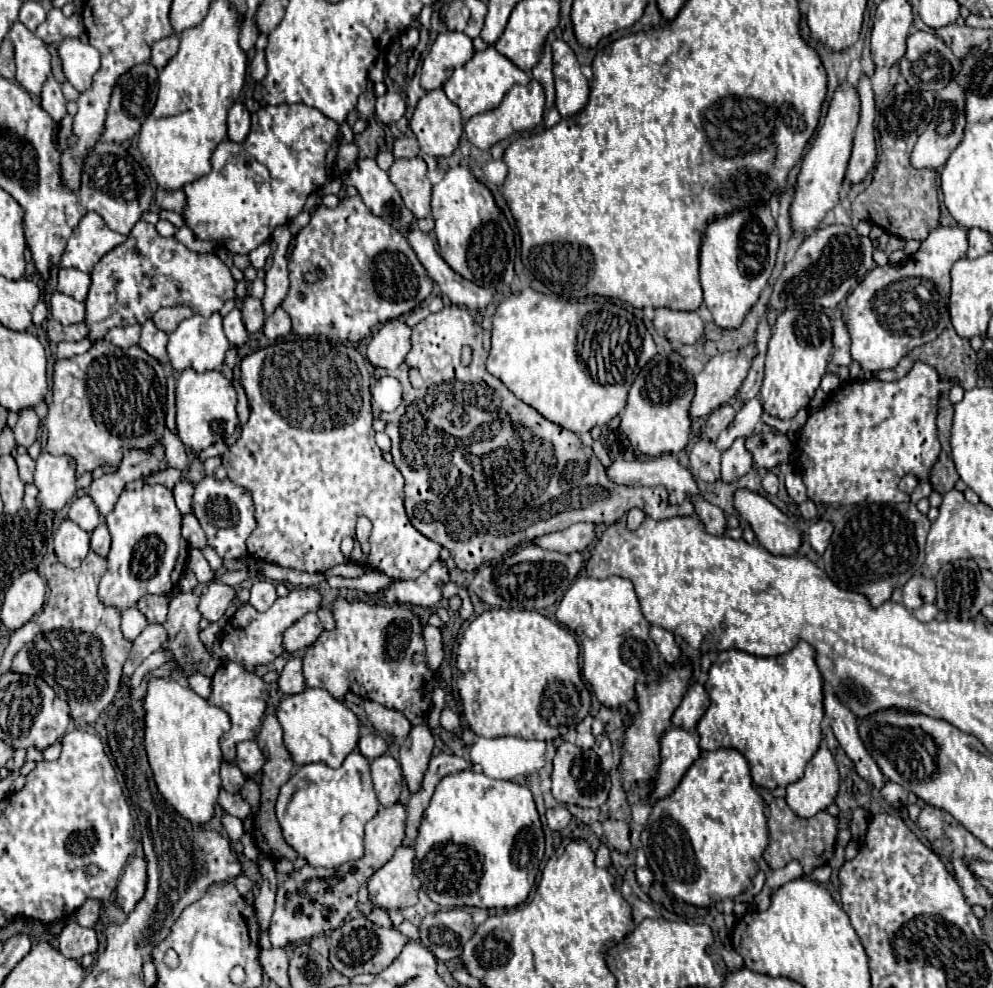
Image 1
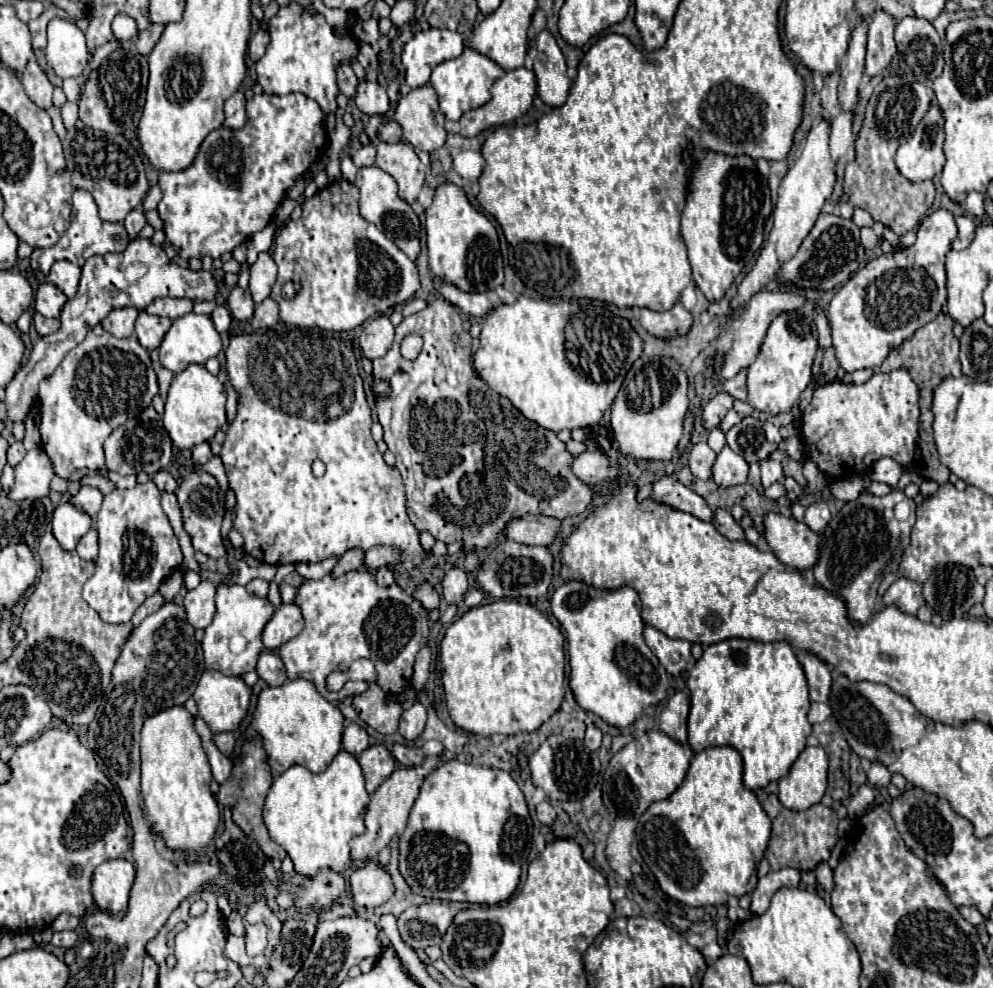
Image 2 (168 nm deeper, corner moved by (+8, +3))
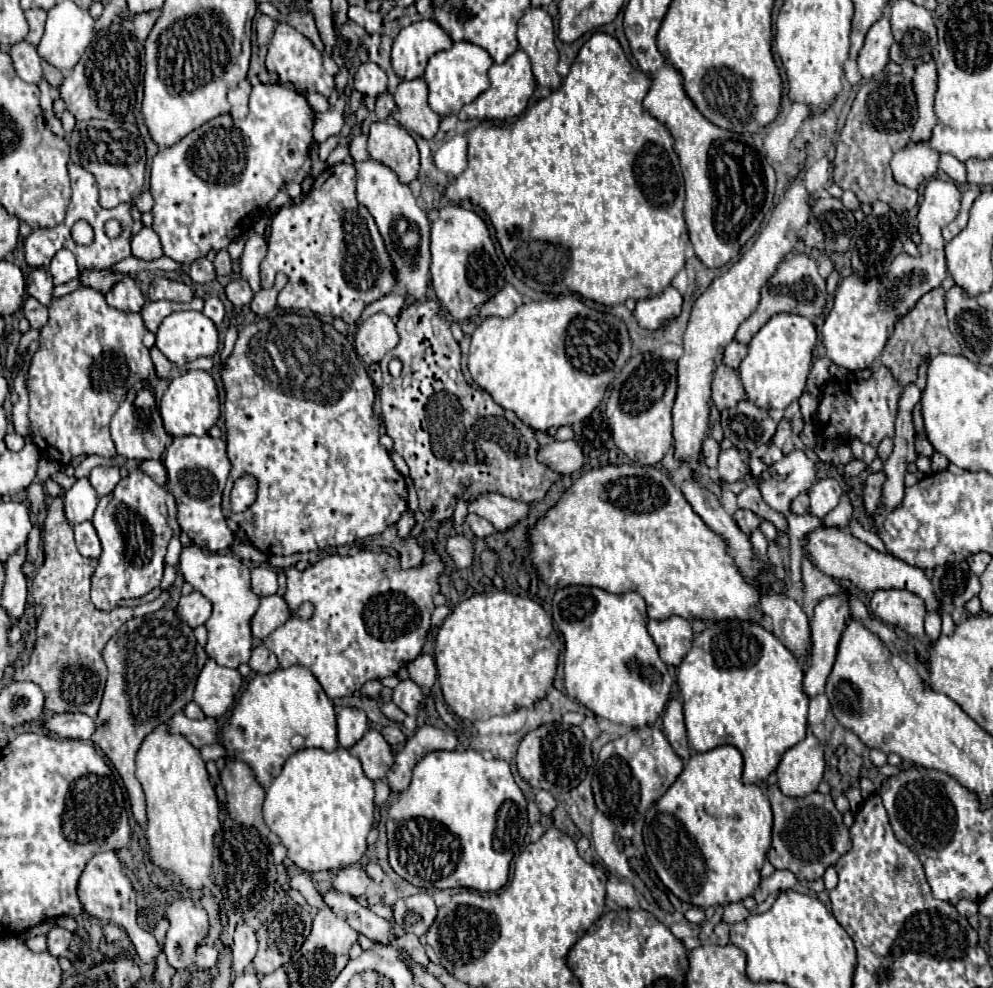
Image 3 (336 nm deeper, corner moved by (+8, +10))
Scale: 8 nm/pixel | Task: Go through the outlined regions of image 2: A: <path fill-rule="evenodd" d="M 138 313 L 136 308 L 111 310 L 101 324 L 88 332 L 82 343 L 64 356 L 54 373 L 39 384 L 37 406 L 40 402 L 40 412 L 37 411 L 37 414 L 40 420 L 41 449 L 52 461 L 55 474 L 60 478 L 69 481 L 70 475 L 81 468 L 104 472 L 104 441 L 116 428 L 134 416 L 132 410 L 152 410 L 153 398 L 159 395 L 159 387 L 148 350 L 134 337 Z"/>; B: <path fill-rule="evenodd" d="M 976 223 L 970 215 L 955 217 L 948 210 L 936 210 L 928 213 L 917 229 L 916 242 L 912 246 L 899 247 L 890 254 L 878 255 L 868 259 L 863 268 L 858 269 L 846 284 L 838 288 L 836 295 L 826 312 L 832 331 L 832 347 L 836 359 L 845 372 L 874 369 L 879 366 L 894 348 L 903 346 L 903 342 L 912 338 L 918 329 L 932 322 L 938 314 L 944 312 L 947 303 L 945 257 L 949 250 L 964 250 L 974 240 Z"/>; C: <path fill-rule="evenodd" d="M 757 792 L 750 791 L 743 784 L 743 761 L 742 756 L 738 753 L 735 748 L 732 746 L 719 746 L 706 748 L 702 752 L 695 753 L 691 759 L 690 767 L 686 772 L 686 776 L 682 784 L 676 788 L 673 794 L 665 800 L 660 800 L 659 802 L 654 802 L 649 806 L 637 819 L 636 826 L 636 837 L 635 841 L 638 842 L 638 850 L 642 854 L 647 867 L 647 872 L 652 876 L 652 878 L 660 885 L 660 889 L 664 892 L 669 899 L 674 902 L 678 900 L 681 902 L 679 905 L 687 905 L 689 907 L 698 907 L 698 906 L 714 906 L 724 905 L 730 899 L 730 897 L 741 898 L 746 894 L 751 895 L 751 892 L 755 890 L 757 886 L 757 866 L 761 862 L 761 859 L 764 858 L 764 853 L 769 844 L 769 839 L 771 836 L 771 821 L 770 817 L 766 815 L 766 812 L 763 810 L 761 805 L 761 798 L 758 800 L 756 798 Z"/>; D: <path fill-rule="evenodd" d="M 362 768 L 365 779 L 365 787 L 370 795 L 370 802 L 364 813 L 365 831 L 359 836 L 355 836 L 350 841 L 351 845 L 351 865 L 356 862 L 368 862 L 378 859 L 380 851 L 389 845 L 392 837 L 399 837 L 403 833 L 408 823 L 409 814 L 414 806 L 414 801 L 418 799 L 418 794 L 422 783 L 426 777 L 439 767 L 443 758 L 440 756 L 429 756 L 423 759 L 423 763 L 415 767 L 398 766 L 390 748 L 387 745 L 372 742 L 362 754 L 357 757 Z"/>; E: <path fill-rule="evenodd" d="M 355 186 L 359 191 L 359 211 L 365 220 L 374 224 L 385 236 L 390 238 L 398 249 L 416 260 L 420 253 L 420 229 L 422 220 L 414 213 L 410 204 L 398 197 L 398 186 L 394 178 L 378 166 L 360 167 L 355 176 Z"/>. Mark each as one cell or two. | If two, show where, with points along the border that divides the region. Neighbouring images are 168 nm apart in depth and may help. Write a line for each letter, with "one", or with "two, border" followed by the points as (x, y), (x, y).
A: two, border (101, 324), (106, 331), (115, 337), (133, 336)
B: two, border (955, 217), (956, 237), (950, 244), (951, 248)
C: one
D: two, border (398, 766), (384, 781), (370, 795)
E: one

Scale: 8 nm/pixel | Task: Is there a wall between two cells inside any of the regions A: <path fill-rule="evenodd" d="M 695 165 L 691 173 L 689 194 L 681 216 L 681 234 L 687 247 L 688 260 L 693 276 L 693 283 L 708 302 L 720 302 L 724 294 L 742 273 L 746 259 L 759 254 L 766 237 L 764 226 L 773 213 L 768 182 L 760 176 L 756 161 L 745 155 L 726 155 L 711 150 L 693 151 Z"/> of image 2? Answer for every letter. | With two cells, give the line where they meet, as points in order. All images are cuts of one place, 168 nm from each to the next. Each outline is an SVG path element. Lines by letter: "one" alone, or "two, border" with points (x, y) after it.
A: one

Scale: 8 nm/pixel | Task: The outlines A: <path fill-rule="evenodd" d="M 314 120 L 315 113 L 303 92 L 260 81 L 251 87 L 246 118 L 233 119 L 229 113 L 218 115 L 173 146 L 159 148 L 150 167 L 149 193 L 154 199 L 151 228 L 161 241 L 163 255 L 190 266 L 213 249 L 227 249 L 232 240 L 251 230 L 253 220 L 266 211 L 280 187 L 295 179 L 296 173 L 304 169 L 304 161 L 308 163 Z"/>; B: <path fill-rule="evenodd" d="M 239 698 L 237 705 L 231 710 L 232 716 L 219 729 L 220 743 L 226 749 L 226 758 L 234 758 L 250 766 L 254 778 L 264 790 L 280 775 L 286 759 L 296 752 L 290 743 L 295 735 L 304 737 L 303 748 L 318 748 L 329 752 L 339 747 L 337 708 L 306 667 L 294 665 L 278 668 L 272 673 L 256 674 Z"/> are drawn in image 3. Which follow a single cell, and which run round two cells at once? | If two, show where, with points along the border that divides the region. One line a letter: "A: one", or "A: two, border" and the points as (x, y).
A: one
B: one

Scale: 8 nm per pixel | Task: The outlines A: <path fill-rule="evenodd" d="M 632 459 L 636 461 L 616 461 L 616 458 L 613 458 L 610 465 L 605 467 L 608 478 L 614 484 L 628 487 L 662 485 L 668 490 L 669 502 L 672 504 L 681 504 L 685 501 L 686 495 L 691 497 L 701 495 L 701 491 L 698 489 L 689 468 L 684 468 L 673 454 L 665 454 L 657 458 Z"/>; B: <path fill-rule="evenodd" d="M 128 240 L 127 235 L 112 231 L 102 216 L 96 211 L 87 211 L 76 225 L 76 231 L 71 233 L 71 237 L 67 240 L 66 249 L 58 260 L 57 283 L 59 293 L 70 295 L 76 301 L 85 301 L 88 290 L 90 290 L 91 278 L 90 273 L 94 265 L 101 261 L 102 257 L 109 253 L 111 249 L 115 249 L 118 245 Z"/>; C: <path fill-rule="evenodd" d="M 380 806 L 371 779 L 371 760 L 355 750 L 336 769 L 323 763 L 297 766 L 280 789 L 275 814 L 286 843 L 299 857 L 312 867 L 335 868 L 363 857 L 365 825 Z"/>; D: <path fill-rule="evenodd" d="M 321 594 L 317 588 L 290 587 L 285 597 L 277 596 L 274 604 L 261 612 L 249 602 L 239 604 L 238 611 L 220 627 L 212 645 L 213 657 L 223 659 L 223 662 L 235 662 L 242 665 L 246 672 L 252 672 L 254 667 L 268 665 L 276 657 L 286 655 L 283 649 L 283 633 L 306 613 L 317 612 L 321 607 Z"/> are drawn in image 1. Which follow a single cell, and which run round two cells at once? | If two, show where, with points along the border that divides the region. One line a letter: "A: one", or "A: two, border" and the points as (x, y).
A: one
B: two, border (59, 268), (75, 267), (89, 274)
C: one
D: one

